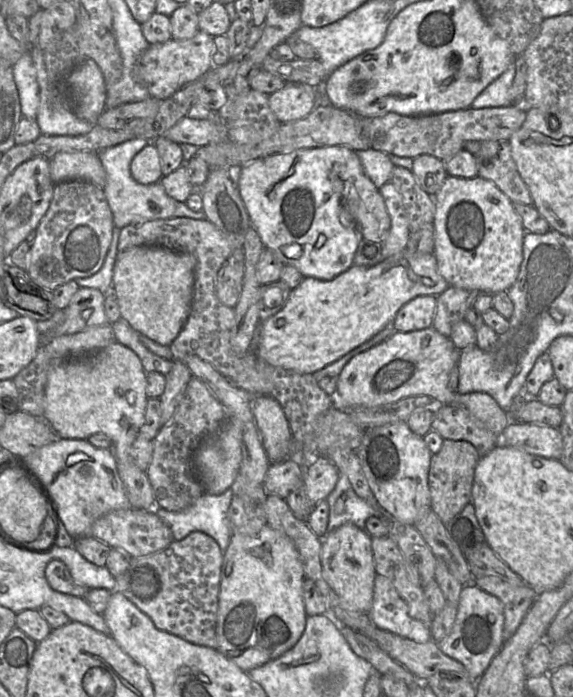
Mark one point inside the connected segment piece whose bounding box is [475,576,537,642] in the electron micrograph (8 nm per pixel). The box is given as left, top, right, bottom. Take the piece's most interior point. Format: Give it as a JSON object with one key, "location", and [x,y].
{"location":[517,599]}

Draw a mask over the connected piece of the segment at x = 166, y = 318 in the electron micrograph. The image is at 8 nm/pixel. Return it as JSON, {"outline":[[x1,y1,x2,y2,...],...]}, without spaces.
{"outline":[[135,246,118,253,114,265,112,292,119,304,120,317,141,335,163,346,170,346,181,332,191,311,195,266,196,258,192,254,161,246]]}

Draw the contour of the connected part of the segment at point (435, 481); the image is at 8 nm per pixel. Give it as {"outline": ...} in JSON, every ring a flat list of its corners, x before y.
{"outline":[[444,439,440,451,432,454,428,473,430,505,443,524,460,513,471,502,474,470,480,457,476,448,465,440]]}

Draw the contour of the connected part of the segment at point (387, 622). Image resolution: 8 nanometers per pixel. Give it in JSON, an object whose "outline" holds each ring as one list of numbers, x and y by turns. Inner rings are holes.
{"outline":[[383,575,375,576,372,606,368,615,381,630,417,643,432,640,430,626,410,616,407,604,393,583]]}

